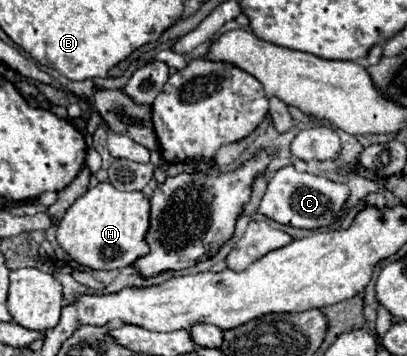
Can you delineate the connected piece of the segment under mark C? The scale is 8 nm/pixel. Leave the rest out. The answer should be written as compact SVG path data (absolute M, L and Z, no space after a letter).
M285 166L271 176L259 212L265 214L267 218L273 218L279 224L295 228L323 228L335 222L347 196L349 196L347 184L339 184L325 176L309 172L297 172L293 166Z

